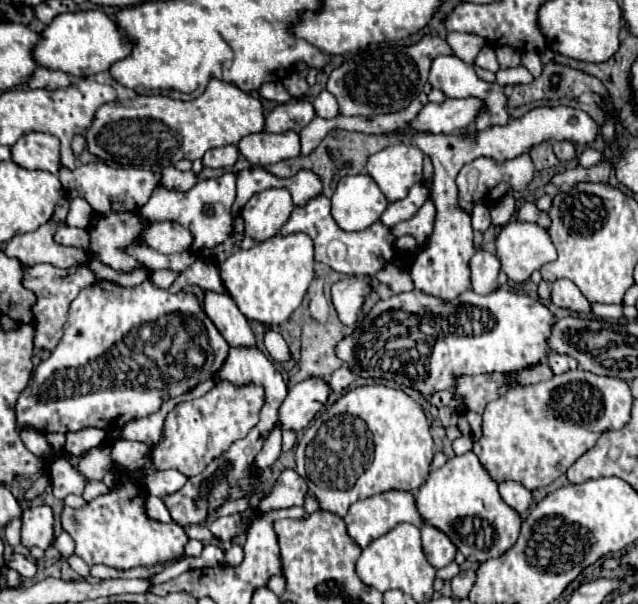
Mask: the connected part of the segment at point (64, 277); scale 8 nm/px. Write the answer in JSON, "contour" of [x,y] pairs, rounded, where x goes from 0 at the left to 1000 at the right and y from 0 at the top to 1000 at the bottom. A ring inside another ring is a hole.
{"contour":[[[53,437],[47,444],[41,444],[38,450],[38,474],[44,480],[50,480],[56,487],[56,507],[53,507],[53,576],[66,576],[66,579],[82,579],[100,550],[103,530],[107,530],[107,510],[113,503],[113,497],[138,474],[144,474],[150,467],[150,460],[144,457],[144,450],[138,450],[138,444],[132,440],[116,440],[116,444],[88,444],[82,437]]]}

